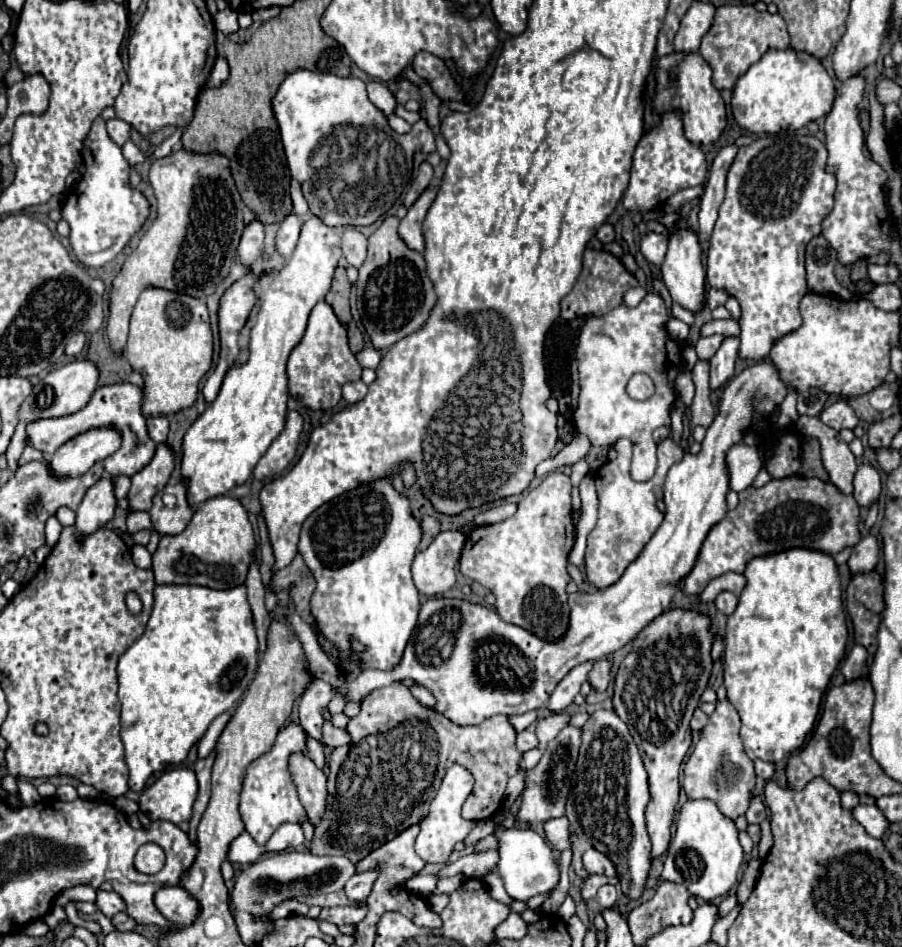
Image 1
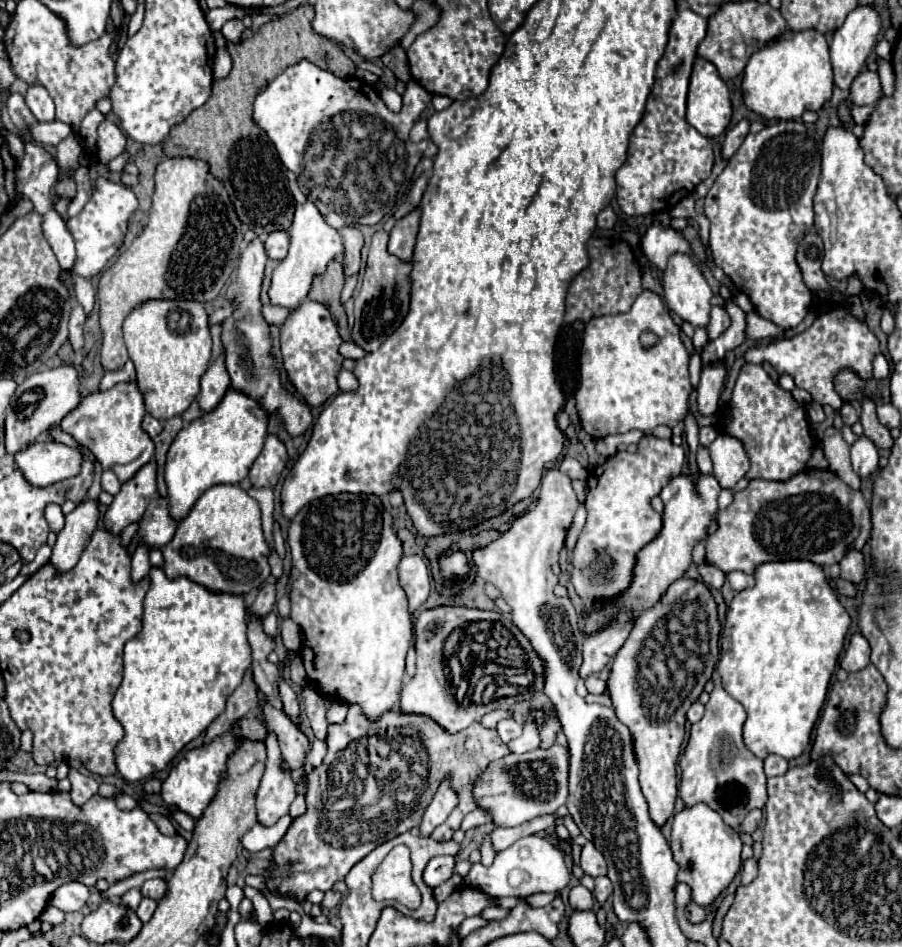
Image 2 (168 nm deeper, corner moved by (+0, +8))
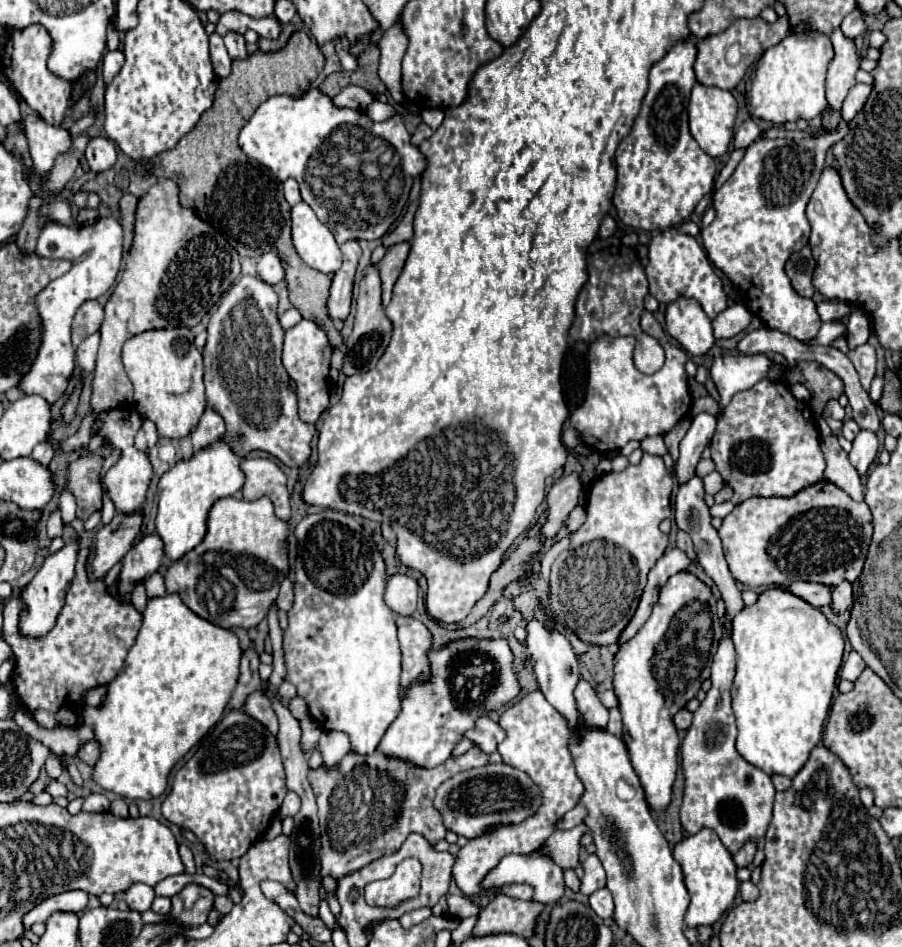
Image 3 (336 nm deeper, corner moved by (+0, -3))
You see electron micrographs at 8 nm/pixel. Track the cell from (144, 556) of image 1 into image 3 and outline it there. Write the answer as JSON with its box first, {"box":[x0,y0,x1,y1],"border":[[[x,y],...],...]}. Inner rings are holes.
{"box":[83,594,241,800],"border":[[[177,594],[149,598],[143,624],[131,646],[119,676],[107,686],[107,700],[99,708],[85,706],[83,724],[91,724],[101,742],[101,758],[93,768],[93,780],[123,798],[141,800],[161,796],[171,768],[221,720],[223,710],[239,678],[241,646],[231,628],[221,628],[197,616]]]}

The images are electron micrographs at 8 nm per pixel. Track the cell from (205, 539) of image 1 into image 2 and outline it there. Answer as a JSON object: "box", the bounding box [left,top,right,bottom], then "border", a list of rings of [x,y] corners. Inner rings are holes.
{"box":[161,485,271,595],"border":[[[215,485],[207,489],[191,513],[177,525],[175,537],[161,549],[163,551],[163,571],[169,579],[187,577],[197,585],[203,585],[211,593],[231,593],[247,595],[251,589],[259,589],[271,575],[269,555],[271,547],[261,529],[261,509],[259,503],[237,485]]]}

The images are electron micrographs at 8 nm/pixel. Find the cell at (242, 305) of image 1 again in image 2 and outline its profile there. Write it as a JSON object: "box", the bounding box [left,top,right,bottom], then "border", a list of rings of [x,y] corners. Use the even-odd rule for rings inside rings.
{"box":[197,355,229,413],"border":[[[221,355],[201,379],[201,393],[197,395],[197,403],[203,413],[209,413],[209,409],[213,409],[213,405],[217,405],[217,401],[221,401],[221,397],[229,389],[229,375],[223,365],[223,359],[225,357]]]}

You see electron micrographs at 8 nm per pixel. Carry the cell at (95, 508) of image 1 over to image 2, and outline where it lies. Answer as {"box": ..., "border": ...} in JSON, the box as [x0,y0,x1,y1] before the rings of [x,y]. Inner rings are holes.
{"box":[49,501,99,575],"border":[[[83,501],[65,517],[65,527],[59,531],[57,543],[53,545],[53,553],[49,557],[49,563],[57,575],[73,569],[85,545],[91,541],[91,535],[99,521],[97,505],[97,501]]]}

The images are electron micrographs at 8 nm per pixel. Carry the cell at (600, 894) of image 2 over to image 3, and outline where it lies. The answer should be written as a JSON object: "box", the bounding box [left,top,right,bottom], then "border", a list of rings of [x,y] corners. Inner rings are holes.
{"box":[589,888,613,918],"border":[[[601,888],[597,892],[593,892],[589,896],[589,906],[595,910],[595,914],[599,918],[611,918],[613,916],[613,898],[611,898],[611,892],[607,888]]]}

